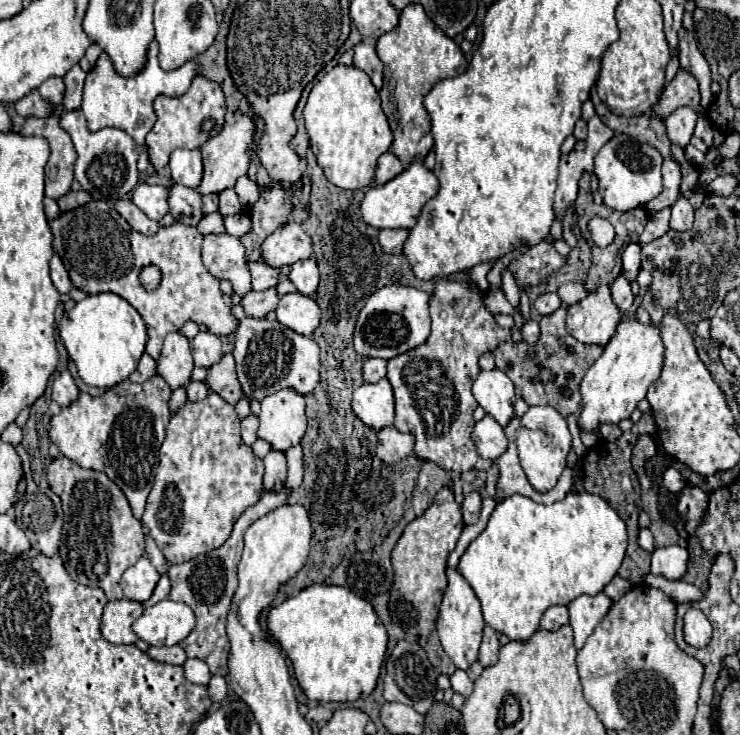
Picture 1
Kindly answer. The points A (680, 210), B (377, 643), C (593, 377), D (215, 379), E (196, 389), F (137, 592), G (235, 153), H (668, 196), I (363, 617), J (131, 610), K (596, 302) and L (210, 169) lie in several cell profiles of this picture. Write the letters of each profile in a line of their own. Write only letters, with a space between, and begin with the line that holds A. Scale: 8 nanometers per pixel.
A
B I
C
D
E
F
G L
H
J
K

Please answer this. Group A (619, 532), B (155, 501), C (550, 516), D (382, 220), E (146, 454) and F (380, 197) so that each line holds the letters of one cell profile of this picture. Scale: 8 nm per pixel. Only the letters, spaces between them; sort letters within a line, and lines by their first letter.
A C
B
D F
E

